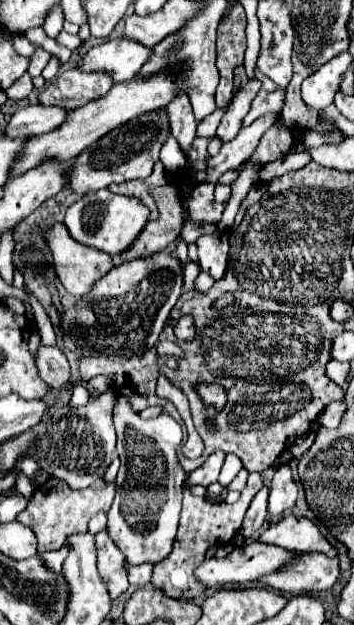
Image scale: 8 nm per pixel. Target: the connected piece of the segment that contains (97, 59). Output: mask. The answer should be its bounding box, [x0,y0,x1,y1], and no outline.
[80,25,152,82]

